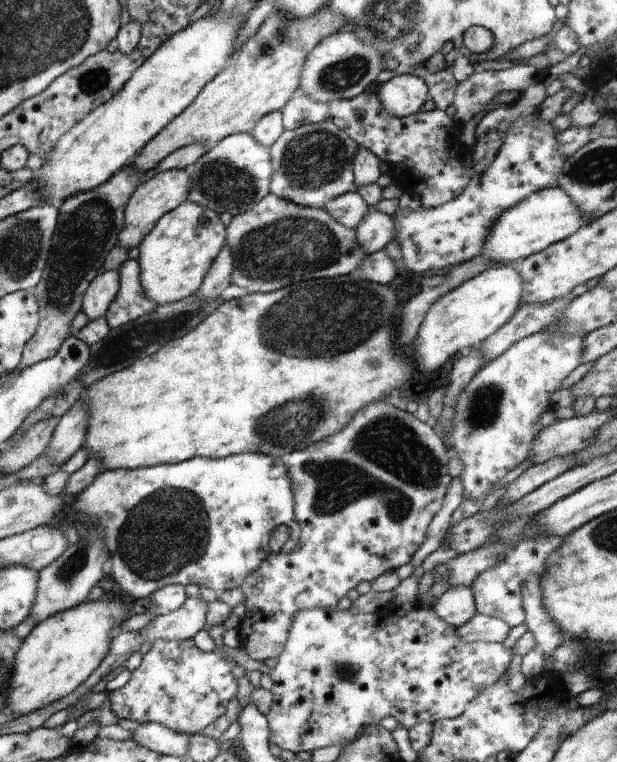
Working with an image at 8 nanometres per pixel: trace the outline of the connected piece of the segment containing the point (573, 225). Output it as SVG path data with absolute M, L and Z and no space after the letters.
M559 187L548 188L526 196L515 207L508 208L500 216L500 220L496 220L496 224L488 230L488 240L479 256L484 254L496 266L508 265L512 260L526 259L556 242L570 238L593 220L592 216L584 216L584 212L580 212L579 205L572 200L572 196L568 196L568 192Z

